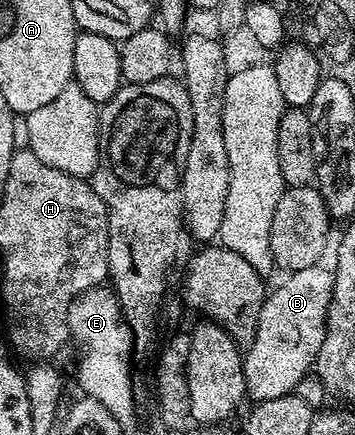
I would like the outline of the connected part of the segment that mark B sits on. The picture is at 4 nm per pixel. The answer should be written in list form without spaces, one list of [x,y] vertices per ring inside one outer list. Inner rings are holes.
[[[317,264],[285,273],[284,279],[267,291],[258,316],[256,341],[250,347],[251,353],[264,355],[244,358],[246,394],[253,403],[293,393],[298,380],[315,367],[328,320],[328,305],[332,303],[332,274],[322,267]]]

